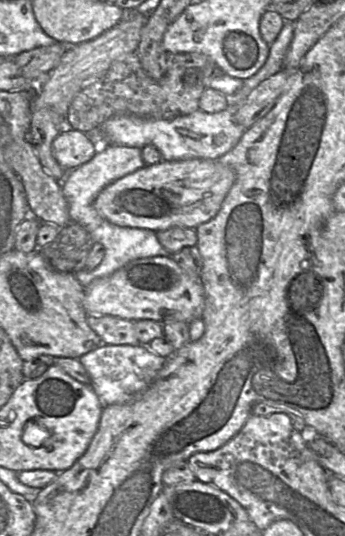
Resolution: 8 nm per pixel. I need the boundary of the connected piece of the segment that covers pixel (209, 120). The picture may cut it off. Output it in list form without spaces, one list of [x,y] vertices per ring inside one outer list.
[[[285,21],[283,27],[270,45],[269,56],[261,69],[253,76],[242,80],[223,74],[221,77],[212,77],[209,87],[218,90],[228,97],[228,107],[218,113],[209,114],[201,109],[170,120],[157,120],[134,115],[117,115],[109,118],[97,128],[87,134],[94,142],[96,151],[102,151],[108,144],[124,145],[143,148],[146,145],[155,146],[165,161],[182,161],[188,159],[219,159],[231,151],[240,141],[245,128],[235,120],[235,114],[248,95],[261,82],[278,73],[283,68],[283,61],[294,33],[294,23]]]

